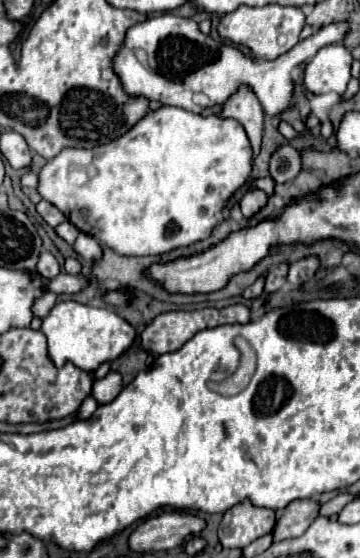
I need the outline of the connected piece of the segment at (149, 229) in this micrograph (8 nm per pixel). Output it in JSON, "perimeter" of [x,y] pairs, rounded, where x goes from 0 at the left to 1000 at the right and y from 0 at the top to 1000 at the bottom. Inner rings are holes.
{"perimeter":[[[447,190],[447,194],[403,204],[358,237],[347,237],[347,244],[331,244],[325,251],[308,251],[303,258],[281,258],[269,265],[253,265],[253,269],[219,269],[219,265],[169,269],[164,280],[153,280],[147,287],[136,287],[119,297],[119,305],[108,312],[103,341],[131,362],[158,369],[214,412],[253,419],[264,427],[281,427],[281,437],[292,437],[314,452],[325,452],[336,459],[447,459],[447,455],[475,452],[486,444],[514,444],[514,441],[531,441],[531,437],[547,437],[547,434],[581,427],[592,409],[608,401],[603,380],[614,380],[631,369],[631,362],[642,358],[642,351],[692,326],[697,305],[703,305],[703,265],[697,265],[697,254],[686,247],[681,229],[658,215],[614,211],[603,204],[564,208],[564,204],[508,197],[508,194]]]}

